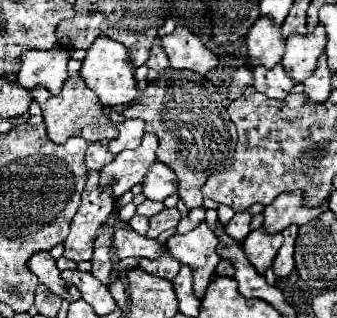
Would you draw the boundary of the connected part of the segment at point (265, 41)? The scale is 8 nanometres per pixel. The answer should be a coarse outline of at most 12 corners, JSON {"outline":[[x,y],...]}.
{"outline":[[260,16],[248,32],[252,66],[282,60],[282,26]]}

